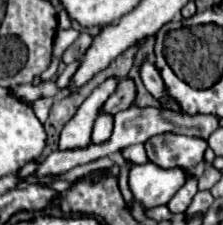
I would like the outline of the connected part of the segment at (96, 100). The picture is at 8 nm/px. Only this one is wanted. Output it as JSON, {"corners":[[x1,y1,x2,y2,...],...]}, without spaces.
{"corners":[[108,78,84,100,84,104,80,106,76,116,64,126,64,130,60,134,60,148,62,150,86,146,90,142,90,134,92,134,94,120,98,118,98,110,108,100,108,96,116,90,116,86,118,86,118,78]]}

